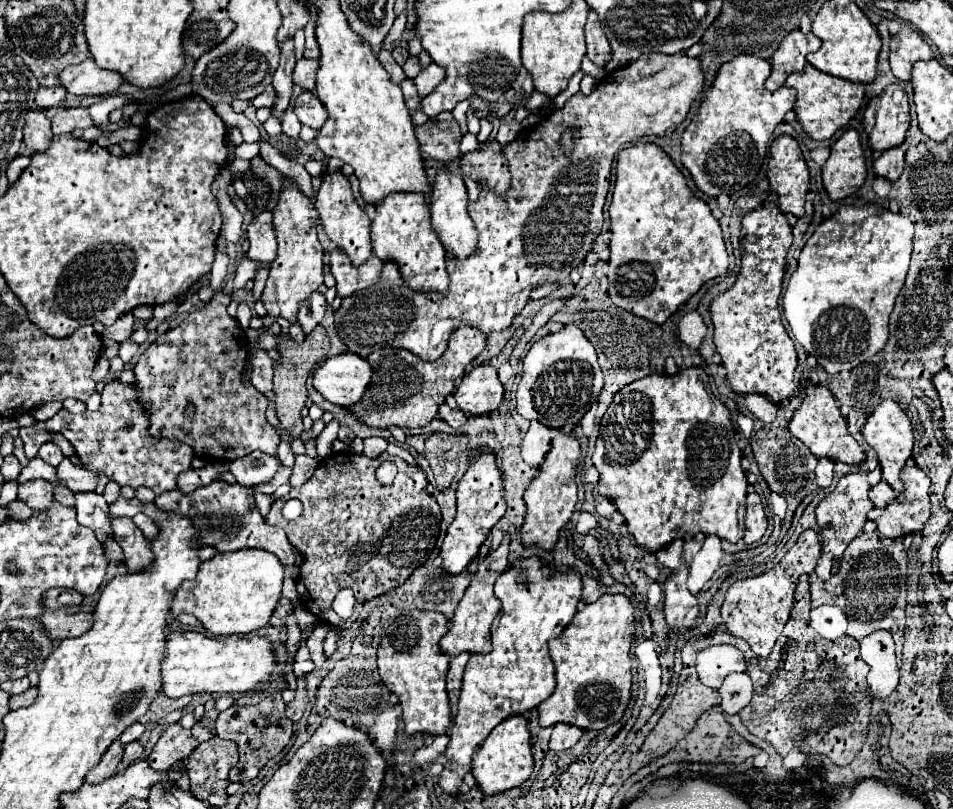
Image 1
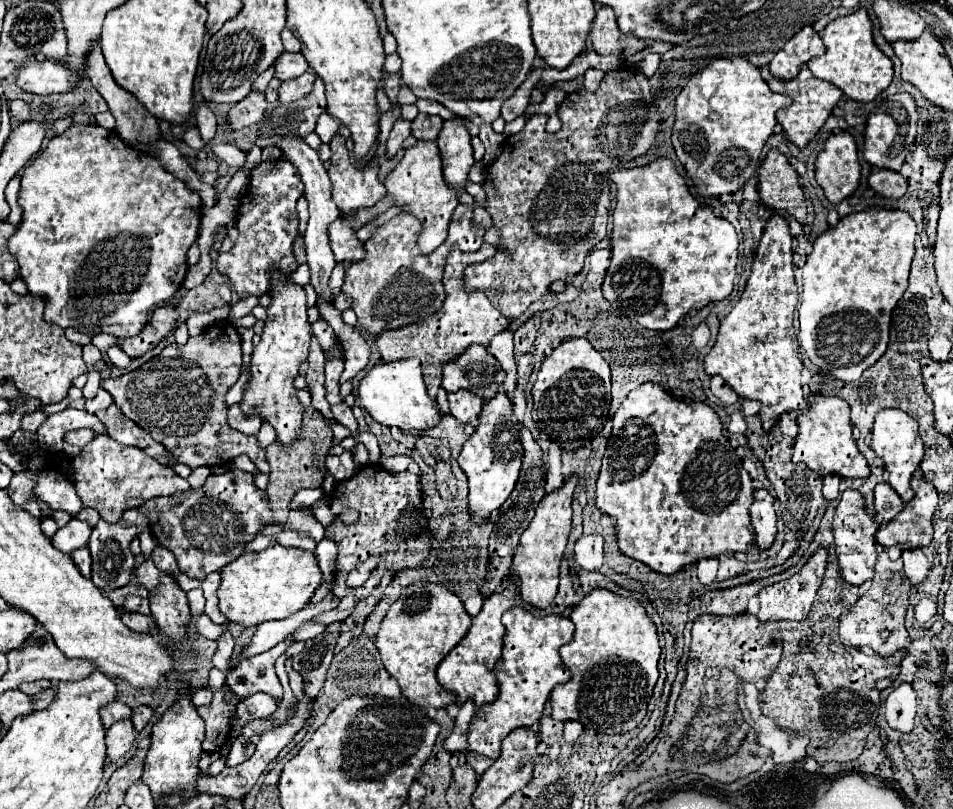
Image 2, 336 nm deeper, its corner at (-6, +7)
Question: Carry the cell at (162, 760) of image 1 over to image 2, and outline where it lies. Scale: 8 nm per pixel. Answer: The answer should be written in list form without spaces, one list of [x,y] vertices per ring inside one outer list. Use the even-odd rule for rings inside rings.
[[[225,688],[213,694],[213,702],[207,706],[199,706],[197,712],[203,718],[207,726],[207,734],[203,740],[205,752],[215,752],[227,738],[229,738],[229,714],[233,710],[233,704],[225,700]]]

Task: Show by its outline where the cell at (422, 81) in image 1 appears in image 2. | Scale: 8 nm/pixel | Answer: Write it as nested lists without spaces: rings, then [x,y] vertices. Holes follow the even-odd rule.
[[[397,118],[393,128],[391,128],[391,134],[389,134],[389,140],[387,140],[387,154],[389,156],[395,156],[397,150],[401,148],[403,140],[411,136],[411,120],[405,120],[405,118]]]

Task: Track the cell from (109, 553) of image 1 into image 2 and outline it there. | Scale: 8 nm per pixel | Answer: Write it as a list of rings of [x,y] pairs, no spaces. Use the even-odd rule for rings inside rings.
[[[143,560],[143,564],[139,564],[133,572],[133,582],[147,588],[149,592],[153,592],[159,584],[159,570],[155,568],[155,564],[151,560]]]

